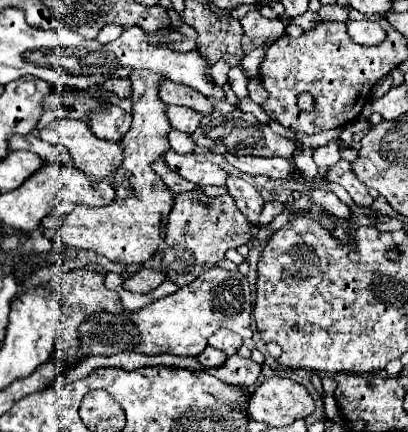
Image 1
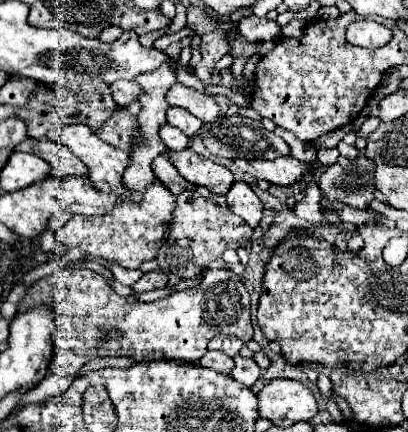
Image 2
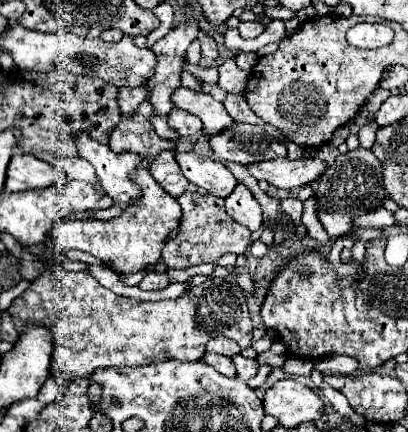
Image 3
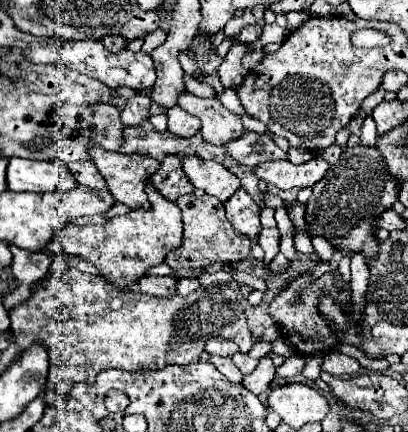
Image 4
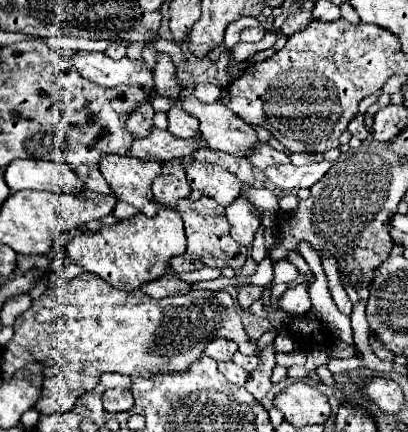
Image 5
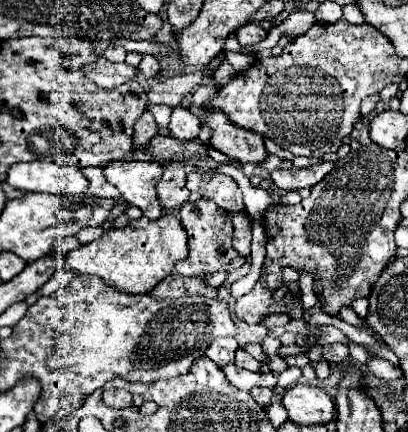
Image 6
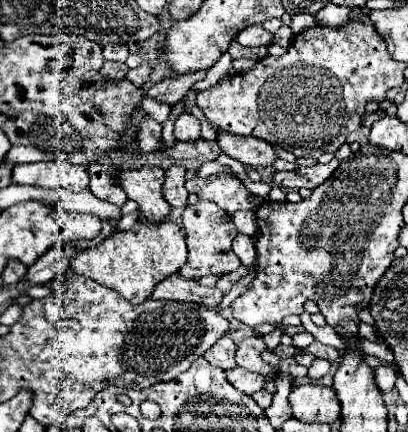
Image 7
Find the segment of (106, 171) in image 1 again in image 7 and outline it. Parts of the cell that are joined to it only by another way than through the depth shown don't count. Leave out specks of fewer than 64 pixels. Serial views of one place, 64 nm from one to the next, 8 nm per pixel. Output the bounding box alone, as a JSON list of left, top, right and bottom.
[116,166,170,222]

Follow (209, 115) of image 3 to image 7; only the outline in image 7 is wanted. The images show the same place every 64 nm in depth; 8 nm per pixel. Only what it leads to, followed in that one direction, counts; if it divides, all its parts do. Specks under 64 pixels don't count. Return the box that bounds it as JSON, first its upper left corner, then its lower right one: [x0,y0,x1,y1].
[216,132,276,166]

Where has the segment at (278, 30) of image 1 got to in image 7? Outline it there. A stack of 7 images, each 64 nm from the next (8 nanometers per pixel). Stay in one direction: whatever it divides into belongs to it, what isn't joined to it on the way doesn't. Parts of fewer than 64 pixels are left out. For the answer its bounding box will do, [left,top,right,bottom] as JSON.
[236,26,272,46]

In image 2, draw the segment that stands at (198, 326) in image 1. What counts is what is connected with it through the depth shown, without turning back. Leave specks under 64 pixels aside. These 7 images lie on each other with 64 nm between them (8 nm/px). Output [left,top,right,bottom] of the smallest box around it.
[18,268,252,376]

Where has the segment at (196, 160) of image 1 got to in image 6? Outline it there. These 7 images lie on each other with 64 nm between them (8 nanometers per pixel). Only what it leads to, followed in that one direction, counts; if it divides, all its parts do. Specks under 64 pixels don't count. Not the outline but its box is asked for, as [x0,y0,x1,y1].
[186,170,244,212]

